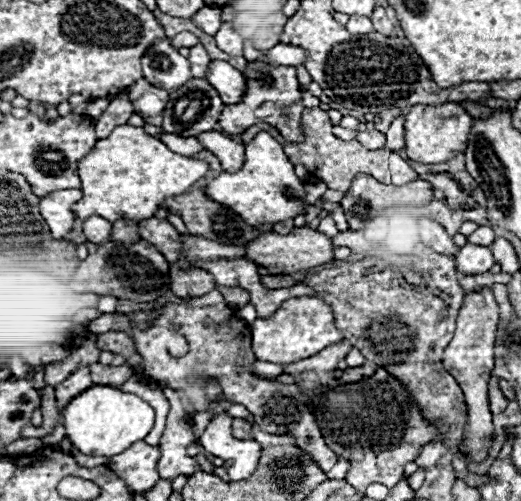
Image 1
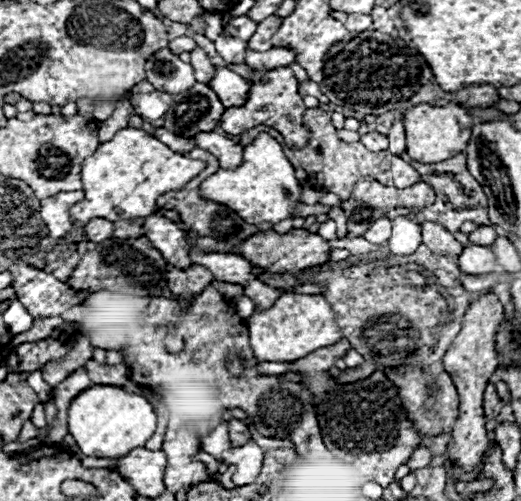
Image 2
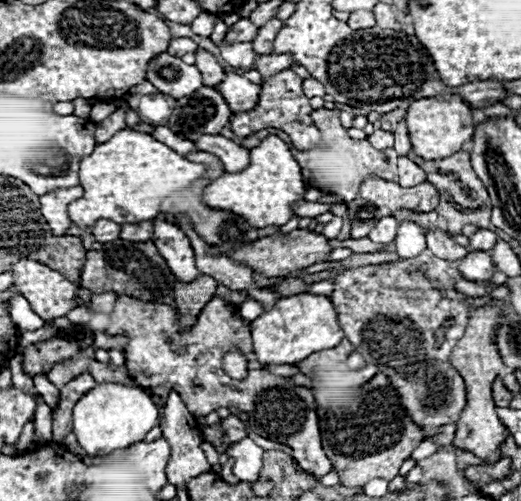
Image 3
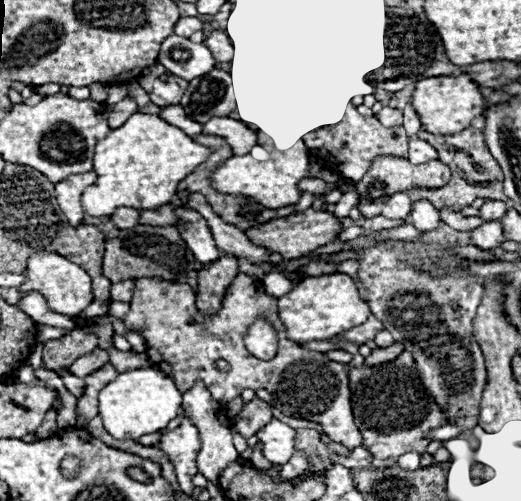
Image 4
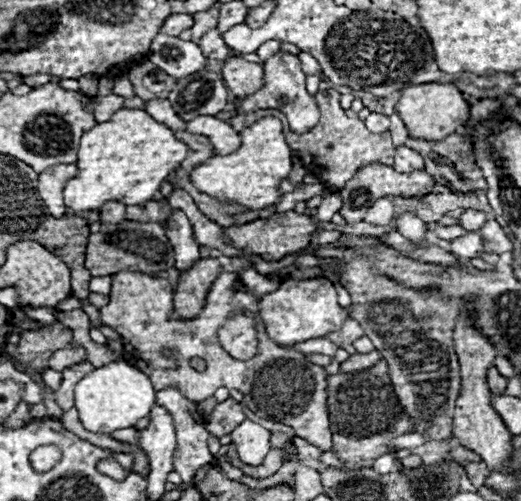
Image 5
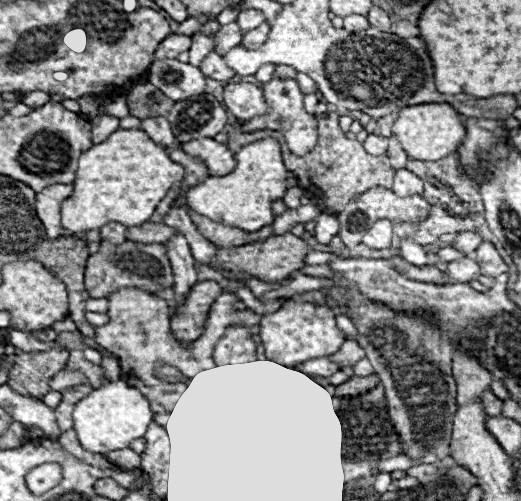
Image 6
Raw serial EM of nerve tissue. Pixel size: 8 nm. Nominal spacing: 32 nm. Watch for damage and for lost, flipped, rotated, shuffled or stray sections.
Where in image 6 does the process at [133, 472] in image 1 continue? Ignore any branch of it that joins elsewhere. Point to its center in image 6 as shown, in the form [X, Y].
[158, 462]

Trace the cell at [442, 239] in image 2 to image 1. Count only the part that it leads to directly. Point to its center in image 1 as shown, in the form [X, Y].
[432, 235]

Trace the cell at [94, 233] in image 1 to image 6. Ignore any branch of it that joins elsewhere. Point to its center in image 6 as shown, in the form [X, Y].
[114, 233]

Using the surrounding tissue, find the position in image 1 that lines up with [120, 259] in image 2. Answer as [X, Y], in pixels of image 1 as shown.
[123, 262]

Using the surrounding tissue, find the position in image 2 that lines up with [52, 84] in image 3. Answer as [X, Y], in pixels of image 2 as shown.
[60, 84]

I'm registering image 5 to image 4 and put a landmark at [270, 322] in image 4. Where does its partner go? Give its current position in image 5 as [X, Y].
[248, 321]

